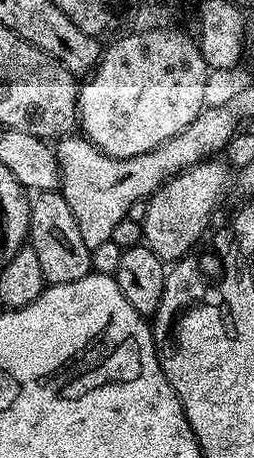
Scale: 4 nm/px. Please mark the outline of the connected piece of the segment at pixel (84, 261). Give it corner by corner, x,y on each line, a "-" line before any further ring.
58,189
40,190
30,199
31,233
29,245
37,252
37,261
41,264
43,281
47,284
69,284
81,280
92,273
91,247
85,244
81,228
77,228
77,216
73,216
65,196

